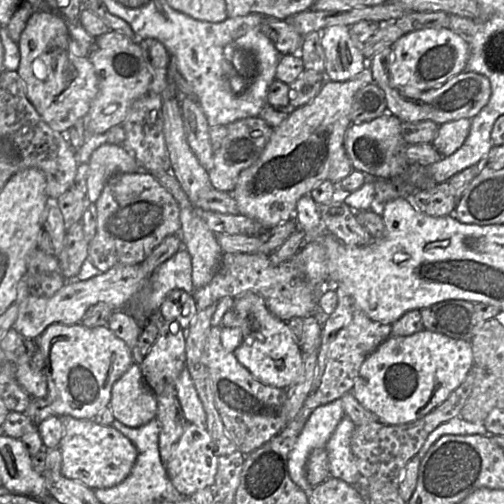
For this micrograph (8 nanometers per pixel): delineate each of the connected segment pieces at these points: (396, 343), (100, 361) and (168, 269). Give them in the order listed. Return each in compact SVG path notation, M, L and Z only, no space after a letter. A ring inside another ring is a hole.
M422 330L410 336L390 336L380 346L372 352L361 365L359 374L355 379L355 383L351 390L357 401L367 410L378 417L380 422L388 425L407 424L418 420L431 412L433 409L442 404L449 395L464 381L465 377L472 368L472 346L467 340L454 339L441 333L436 333L428 330Z
M80 322L70 325L52 323L33 340L36 342L37 349L43 353L44 373L48 384L47 395L44 398L31 396L30 403L23 412L35 425L50 416L70 415L79 419L94 419L101 409L109 406L114 382L134 362L131 349L107 325L90 328Z
M184 247L147 277L146 284L126 311L138 323L145 324L153 313L159 311L167 294L174 289L185 290L190 295L194 290L191 256Z

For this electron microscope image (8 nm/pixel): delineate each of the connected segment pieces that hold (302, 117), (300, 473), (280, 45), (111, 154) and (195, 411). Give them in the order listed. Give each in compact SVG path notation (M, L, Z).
M367 67L361 74L348 81L327 80L318 94L307 104L295 108L277 127L264 147L258 160L239 174L235 188L230 192L237 204L239 214L258 221L264 228L272 228L286 220L295 211L297 201L320 182L330 180L340 183L354 169L345 147L344 138L352 124L351 110L357 91L373 81Z
M341 398L316 408L305 423L289 454L289 476L307 496L313 489L307 480L306 464L309 455L316 448L326 448L328 440L344 417Z
M263 16L261 30L281 55L299 51L303 36L288 21Z
M102 144L93 151L88 161L89 173L87 178L87 201L94 203L99 198L107 180L116 173L136 173L139 170L138 162L133 154L124 145Z
M187 366L176 379L175 389L185 420L198 426L206 426L206 413Z

